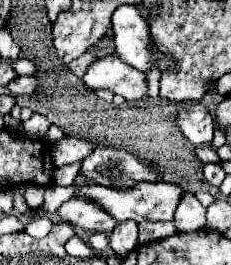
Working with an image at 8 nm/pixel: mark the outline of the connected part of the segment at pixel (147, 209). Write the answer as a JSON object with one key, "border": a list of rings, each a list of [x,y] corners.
{"border":[[[159,181],[159,183],[137,183],[131,191],[109,189],[109,187],[97,185],[97,183],[91,183],[91,185],[73,183],[71,187],[73,187],[75,195],[91,199],[93,203],[99,203],[99,207],[103,207],[103,211],[107,211],[111,217],[115,217],[115,221],[133,219],[137,223],[145,221],[145,219],[151,219],[151,221],[171,221],[173,213],[175,213],[175,207],[179,205],[179,199],[183,197],[183,189],[181,187],[171,185],[171,183],[163,183],[163,181]]]}

